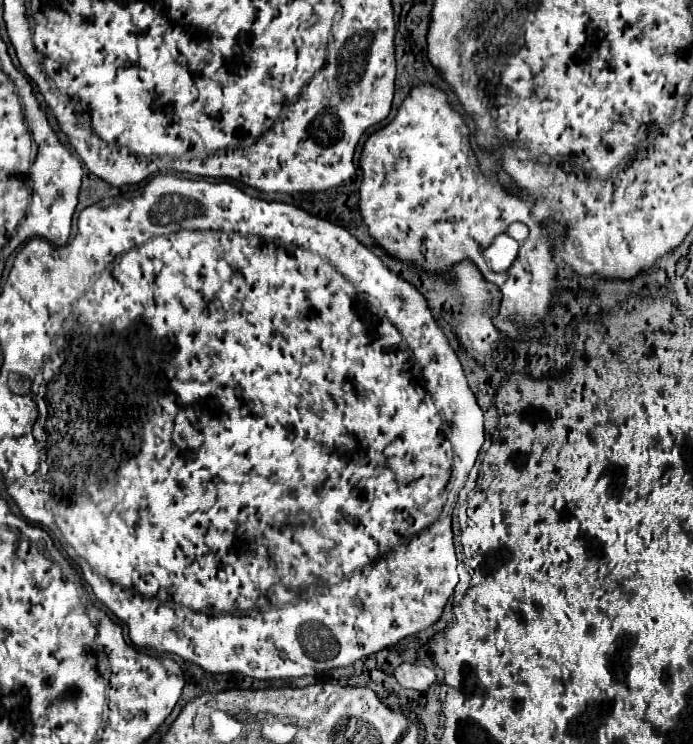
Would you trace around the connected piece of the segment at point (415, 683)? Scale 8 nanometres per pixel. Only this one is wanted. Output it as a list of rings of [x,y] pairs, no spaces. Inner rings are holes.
[[[401,663],[395,669],[395,677],[397,681],[407,687],[407,689],[415,689],[419,693],[427,691],[429,685],[435,681],[435,671],[425,667],[425,665],[411,665],[411,663]]]

